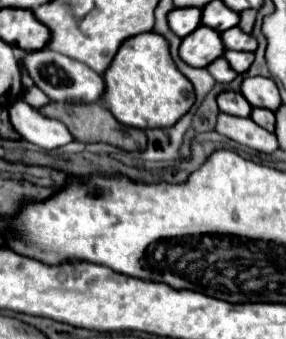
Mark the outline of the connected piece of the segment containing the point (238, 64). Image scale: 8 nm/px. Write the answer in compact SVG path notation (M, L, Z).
M226 52L224 58L228 60L228 64L238 72L246 72L250 68L250 64L254 62L254 54L252 52Z

